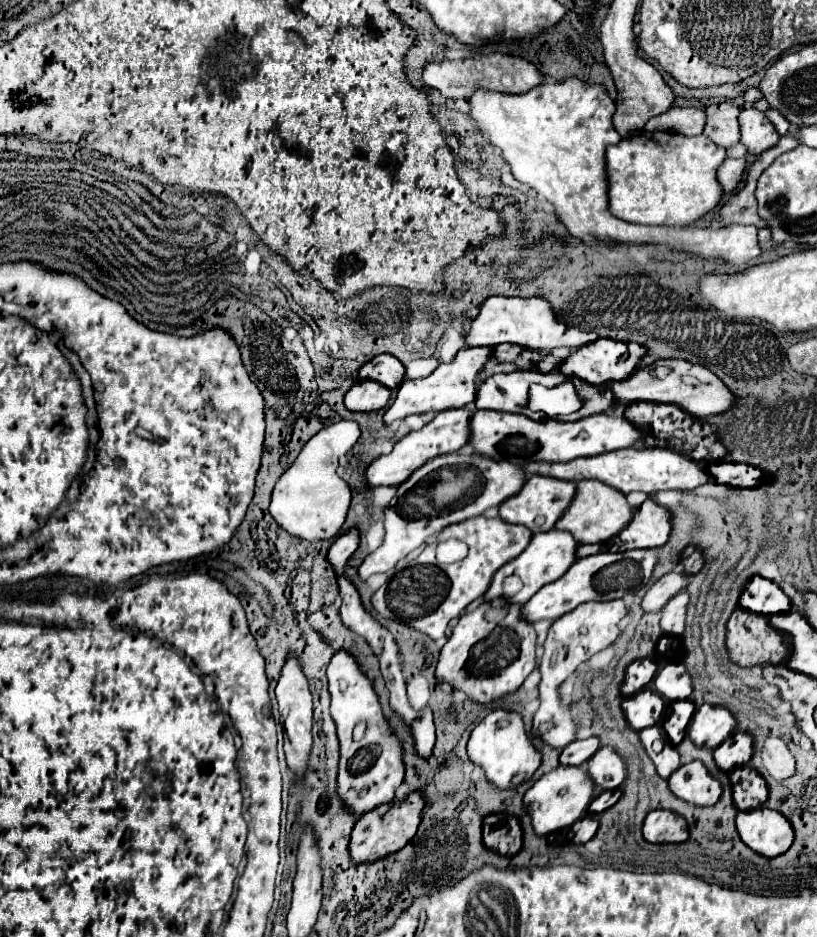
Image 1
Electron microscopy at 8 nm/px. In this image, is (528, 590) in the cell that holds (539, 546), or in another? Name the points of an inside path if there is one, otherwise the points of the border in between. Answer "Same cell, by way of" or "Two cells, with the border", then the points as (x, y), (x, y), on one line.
Same cell, by way of (529, 590)

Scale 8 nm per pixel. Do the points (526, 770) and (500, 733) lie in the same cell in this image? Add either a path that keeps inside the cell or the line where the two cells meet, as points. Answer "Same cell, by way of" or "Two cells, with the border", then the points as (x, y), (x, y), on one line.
Same cell, by way of (512, 751)

